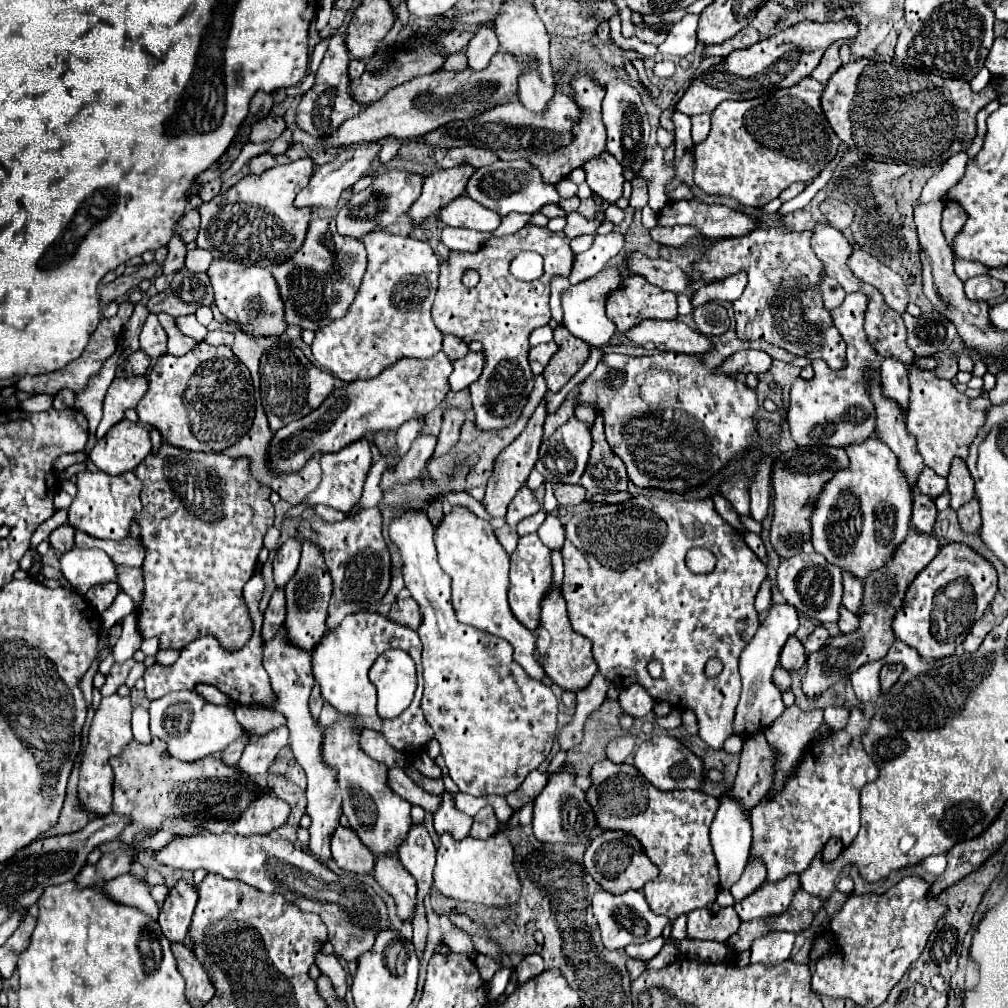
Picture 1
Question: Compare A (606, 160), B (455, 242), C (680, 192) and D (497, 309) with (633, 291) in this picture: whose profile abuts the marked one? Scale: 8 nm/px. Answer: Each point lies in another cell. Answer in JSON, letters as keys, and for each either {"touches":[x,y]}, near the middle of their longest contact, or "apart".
{"A":"apart","B":"apart","C":"apart","D":"apart"}

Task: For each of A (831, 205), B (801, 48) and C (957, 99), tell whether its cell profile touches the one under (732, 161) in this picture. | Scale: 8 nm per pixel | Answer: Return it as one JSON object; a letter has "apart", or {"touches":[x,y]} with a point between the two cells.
{"A":"apart","B":{"touches":[759,95]},"C":{"touches":[826,118]}}

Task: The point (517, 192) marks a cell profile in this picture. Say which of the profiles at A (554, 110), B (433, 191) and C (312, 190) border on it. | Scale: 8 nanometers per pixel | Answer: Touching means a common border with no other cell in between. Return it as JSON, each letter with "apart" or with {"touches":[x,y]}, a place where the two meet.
{"A":{"touches":[513,159]},"B":{"touches":[468,180]},"C":"apart"}

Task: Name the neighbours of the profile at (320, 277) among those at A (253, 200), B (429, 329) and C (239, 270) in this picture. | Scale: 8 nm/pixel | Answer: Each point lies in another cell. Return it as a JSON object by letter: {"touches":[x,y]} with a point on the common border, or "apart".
{"A":{"touches":[298,248]},"B":{"touches":[356,292]},"C":{"touches":[280,295]}}

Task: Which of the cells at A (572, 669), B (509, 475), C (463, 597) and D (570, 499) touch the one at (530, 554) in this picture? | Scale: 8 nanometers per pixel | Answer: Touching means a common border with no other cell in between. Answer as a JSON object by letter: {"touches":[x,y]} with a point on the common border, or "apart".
{"A":{"touches":[540,609]},"B":"apart","C":{"touches":[508,602]},"D":"apart"}

